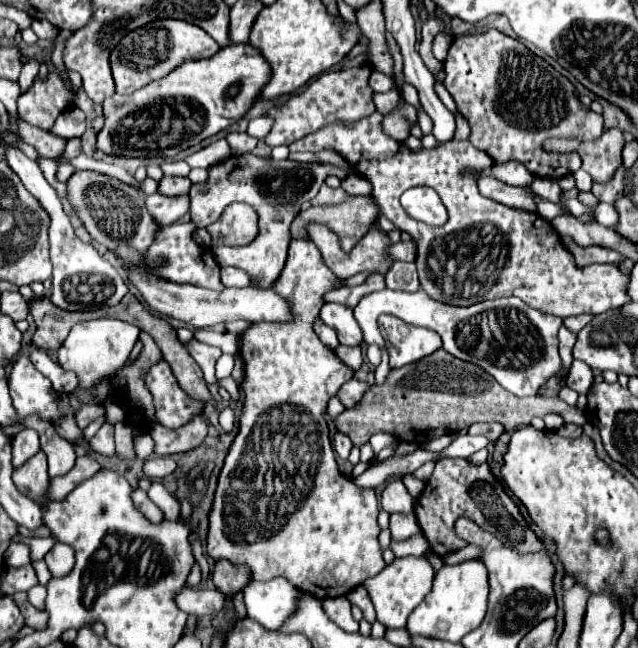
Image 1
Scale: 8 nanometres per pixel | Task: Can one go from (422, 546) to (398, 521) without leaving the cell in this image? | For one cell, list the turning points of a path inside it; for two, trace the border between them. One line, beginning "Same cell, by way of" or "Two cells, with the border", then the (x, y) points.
Two cells, with the border (392, 541), (404, 542), (405, 540), (409, 540), (409, 538), (412, 538), (413, 536), (422, 533)

